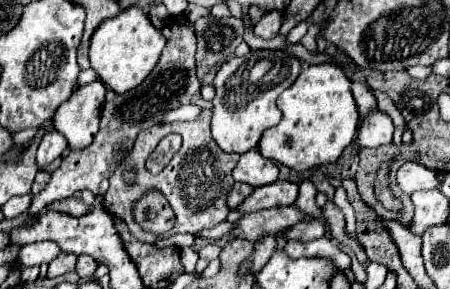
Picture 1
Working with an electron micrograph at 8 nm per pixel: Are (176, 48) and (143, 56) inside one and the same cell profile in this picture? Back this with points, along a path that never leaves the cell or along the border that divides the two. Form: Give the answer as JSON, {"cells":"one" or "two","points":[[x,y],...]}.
{"cells":"two","points":[[127,92],[138,88],[157,67],[166,46],[166,38],[161,31]]}

